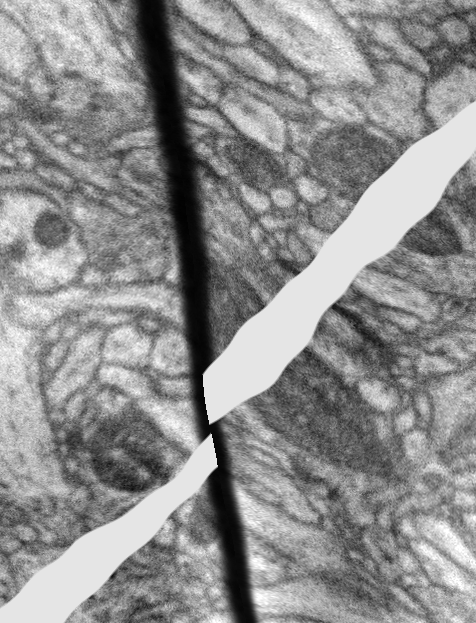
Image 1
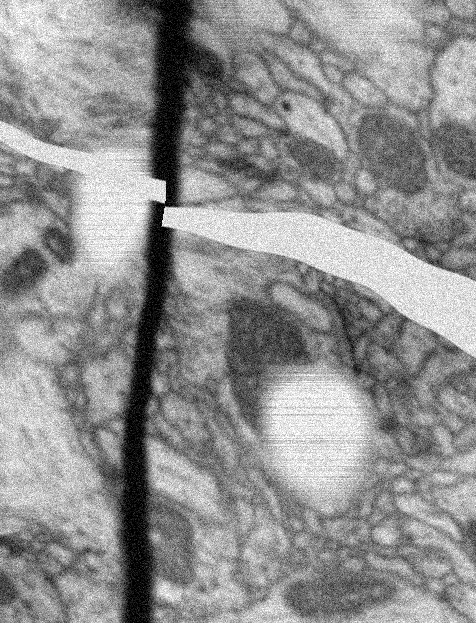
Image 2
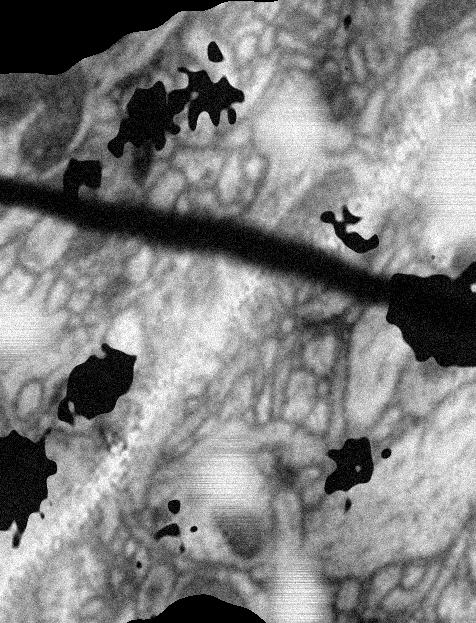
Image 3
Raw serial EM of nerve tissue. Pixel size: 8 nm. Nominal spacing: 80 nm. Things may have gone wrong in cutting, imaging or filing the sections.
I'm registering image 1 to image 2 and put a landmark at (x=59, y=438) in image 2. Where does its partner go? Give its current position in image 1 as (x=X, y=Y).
(x=27, y=411)

